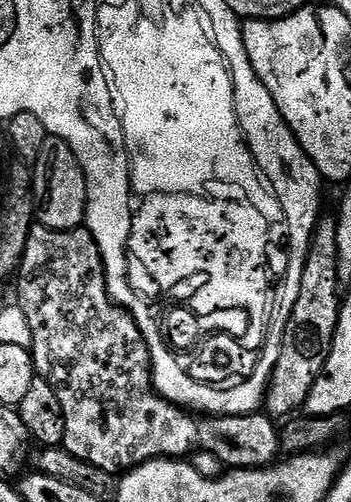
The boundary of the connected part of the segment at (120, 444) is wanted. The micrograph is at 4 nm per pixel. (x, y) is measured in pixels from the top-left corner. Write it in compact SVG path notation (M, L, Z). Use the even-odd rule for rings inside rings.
M38 224L32 225L27 237L27 247L23 253L23 263L19 265L17 279L19 278L19 306L23 309L23 318L27 321L27 330L31 333L29 349L31 359L35 362L35 372L40 378L44 378L57 392L57 400L61 400L61 412L65 412L65 440L63 449L68 450L77 460L85 460L97 468L105 468L112 472L126 472L134 466L140 466L143 462L151 462L155 458L170 458L183 460L188 457L190 450L200 446L208 450L215 458L220 458L227 468L266 468L276 461L281 454L281 430L278 425L266 413L241 414L238 416L196 416L188 412L184 407L177 406L164 398L155 388L151 377L151 353L147 347L147 341L143 339L140 326L135 323L134 317L128 314L121 306L115 305L111 300L111 294L107 291L107 273L103 270L103 257L99 251L99 245L95 243L95 237L90 230L80 228L77 230L50 230Z

